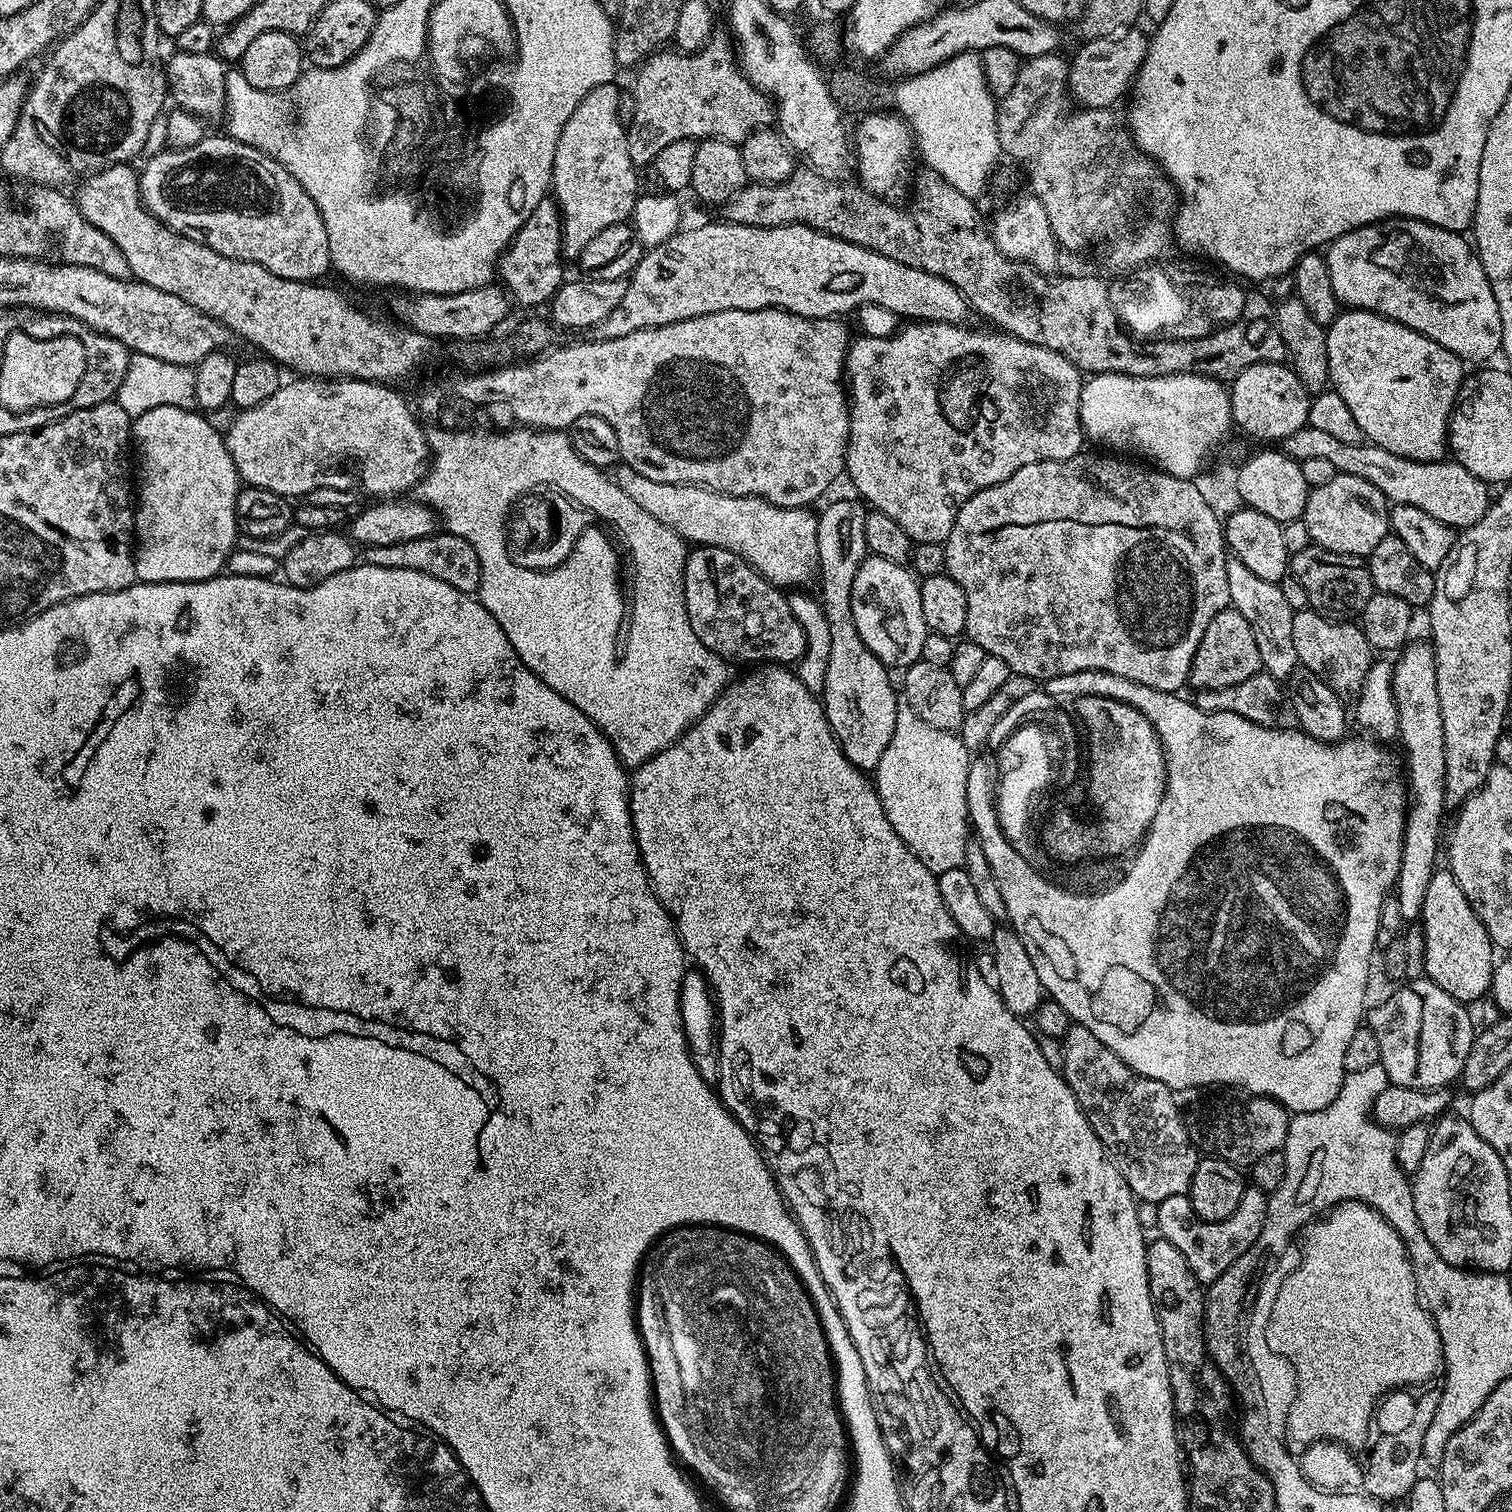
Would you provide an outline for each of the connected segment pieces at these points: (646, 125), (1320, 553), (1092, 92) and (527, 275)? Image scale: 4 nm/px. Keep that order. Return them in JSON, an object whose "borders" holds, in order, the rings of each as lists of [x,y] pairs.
{"borders":[[[[712,38],[703,44],[697,52],[681,52],[657,50],[639,65],[636,76],[636,89],[630,94],[636,99],[634,122],[626,130],[630,162],[637,166],[651,165],[652,159],[662,150],[662,146],[670,146],[670,142],[679,140],[725,140],[737,146],[761,125],[768,126],[774,120],[774,105],[758,91],[740,71],[737,53],[727,39]]],[[[1309,546],[1290,556],[1290,575],[1302,582],[1302,590],[1306,590],[1309,605],[1315,611],[1331,614],[1336,618],[1348,618],[1358,614],[1370,602],[1372,579],[1367,563],[1359,556],[1334,554],[1325,548]]],[[[1133,26],[1123,34],[1083,41],[1079,45],[1081,48],[1073,56],[1070,56],[1068,60],[1068,91],[1071,99],[1075,103],[1077,100],[1077,105],[1080,108],[1111,109],[1112,104],[1118,103],[1123,95],[1125,97],[1129,93],[1132,85],[1136,83],[1136,75],[1148,53],[1149,37],[1143,36],[1138,29],[1139,27]]],[[[552,198],[538,202],[530,218],[522,222],[518,234],[504,249],[504,255],[498,261],[498,276],[504,279],[503,287],[515,303],[517,300],[524,308],[532,308],[535,304],[547,305],[555,292],[560,289],[560,285],[565,283],[563,264],[565,261],[562,259],[563,233],[560,205]]]]}

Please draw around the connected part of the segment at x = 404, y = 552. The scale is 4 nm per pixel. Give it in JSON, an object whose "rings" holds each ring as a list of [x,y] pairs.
{"rings":[[[443,530],[426,538],[398,542],[397,545],[365,547],[362,556],[367,563],[374,566],[386,566],[394,570],[418,570],[422,574],[442,578],[442,582],[454,586],[454,590],[469,594],[479,593],[480,579],[484,573],[478,562],[478,554],[474,554],[474,546],[470,546],[466,538],[458,538]]]}

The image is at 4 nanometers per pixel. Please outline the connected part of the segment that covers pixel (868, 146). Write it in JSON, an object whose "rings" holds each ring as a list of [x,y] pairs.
{"rings":[[[872,112],[857,124],[860,125],[856,128],[856,136],[854,132],[854,168],[856,164],[859,183],[875,196],[889,202],[899,201],[899,196],[910,188],[908,167],[912,164],[912,152],[914,156],[912,129],[903,116],[892,112]]]}

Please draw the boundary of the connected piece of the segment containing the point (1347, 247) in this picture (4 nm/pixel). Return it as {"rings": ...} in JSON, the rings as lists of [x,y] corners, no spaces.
{"rings":[[[1393,218],[1381,220],[1379,224],[1367,224],[1361,228],[1350,230],[1342,234],[1338,239],[1327,245],[1324,261],[1330,272],[1330,286],[1334,286],[1334,294],[1338,297],[1341,305],[1352,310],[1362,312],[1376,312],[1379,316],[1384,316],[1388,320],[1398,322],[1450,350],[1455,356],[1459,356],[1465,362],[1471,360],[1488,360],[1495,352],[1501,351],[1502,342],[1502,314],[1498,310],[1498,302],[1494,302],[1494,290],[1490,290],[1490,282],[1486,278],[1486,270],[1482,266],[1479,256],[1476,255],[1473,245],[1464,241],[1465,237],[1458,232],[1451,232],[1445,228],[1439,228],[1433,224],[1427,224],[1421,220],[1405,220],[1403,218]]]}

